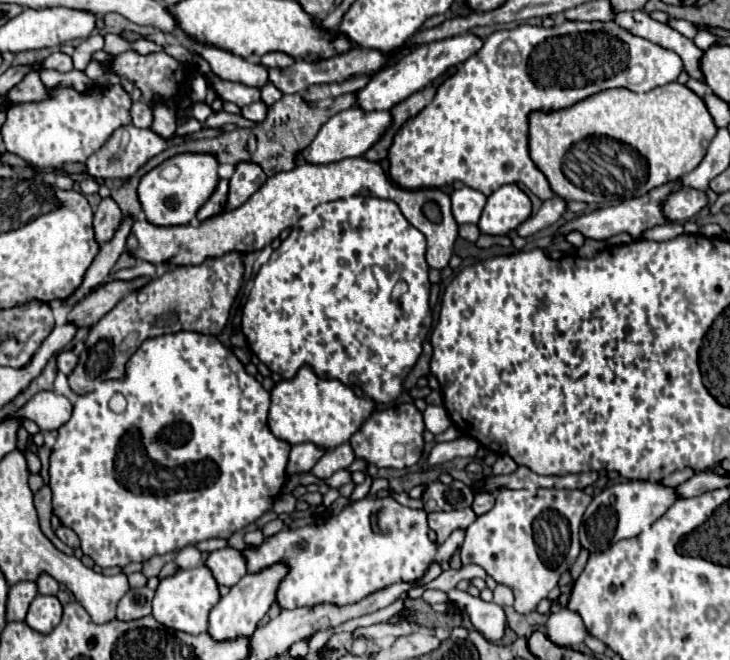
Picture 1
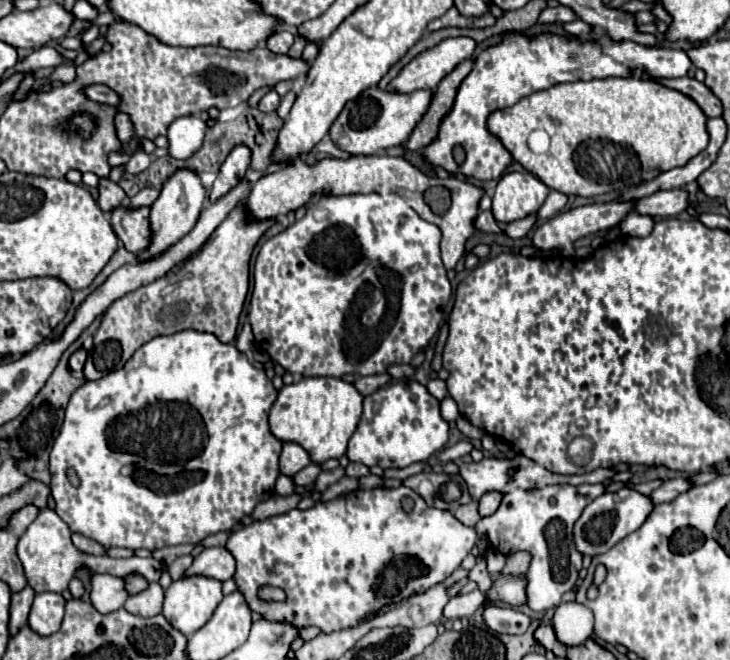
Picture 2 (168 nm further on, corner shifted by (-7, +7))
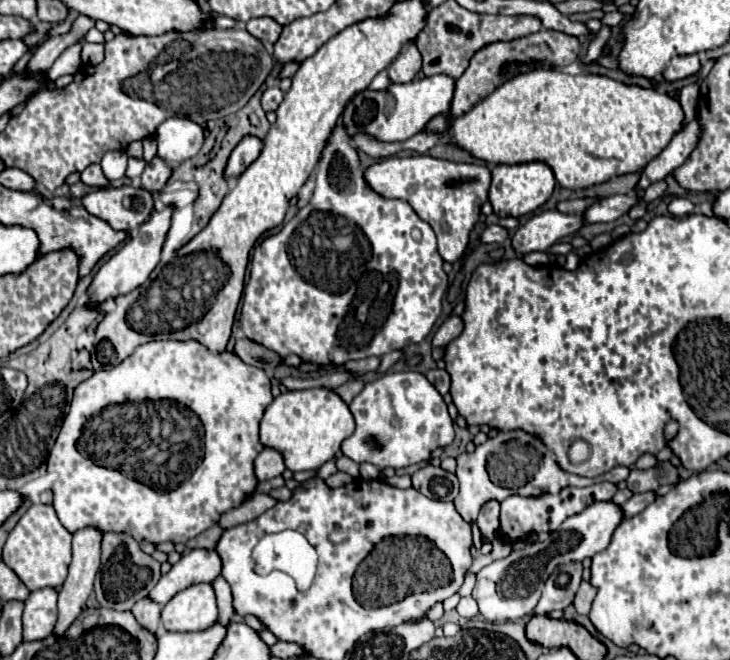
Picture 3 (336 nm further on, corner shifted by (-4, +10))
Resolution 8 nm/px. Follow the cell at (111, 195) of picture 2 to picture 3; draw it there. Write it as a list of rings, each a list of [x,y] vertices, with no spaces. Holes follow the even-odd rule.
[[[89,164],[89,168],[85,168],[81,172],[81,182],[85,182],[87,186],[93,186],[93,188],[109,186],[109,180],[105,178],[105,174],[103,174],[99,164]]]

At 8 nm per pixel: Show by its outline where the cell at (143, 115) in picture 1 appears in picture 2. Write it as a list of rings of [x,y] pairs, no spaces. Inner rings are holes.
[[[98,83],[86,85],[84,93],[90,101],[96,101],[96,103],[106,103],[106,105],[118,105],[120,103],[120,95],[114,89],[110,89],[108,85],[98,85]]]

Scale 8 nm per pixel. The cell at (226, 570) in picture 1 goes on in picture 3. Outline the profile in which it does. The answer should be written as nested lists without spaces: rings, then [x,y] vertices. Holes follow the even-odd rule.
[[[189,550],[167,574],[161,576],[157,586],[147,594],[157,604],[167,604],[177,592],[201,584],[213,582],[221,574],[221,558],[215,550]]]

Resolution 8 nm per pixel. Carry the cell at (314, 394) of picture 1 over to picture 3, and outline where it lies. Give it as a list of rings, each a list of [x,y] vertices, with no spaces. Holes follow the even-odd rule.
[[[293,390],[279,394],[265,410],[259,428],[259,440],[265,448],[281,452],[285,468],[291,472],[315,470],[327,460],[333,460],[341,442],[353,434],[355,420],[349,406],[331,390]]]

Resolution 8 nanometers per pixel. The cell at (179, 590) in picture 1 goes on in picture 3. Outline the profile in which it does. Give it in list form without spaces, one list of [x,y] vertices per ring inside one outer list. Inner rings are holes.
[[[195,584],[175,594],[161,610],[161,624],[169,632],[199,632],[217,622],[211,584]]]

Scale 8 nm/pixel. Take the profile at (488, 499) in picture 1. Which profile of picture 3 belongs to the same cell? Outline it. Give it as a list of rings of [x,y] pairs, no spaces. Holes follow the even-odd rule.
[[[487,502],[483,504],[477,524],[481,528],[481,536],[483,536],[483,544],[481,544],[481,552],[489,554],[493,546],[491,542],[497,538],[497,528],[499,528],[499,502]]]

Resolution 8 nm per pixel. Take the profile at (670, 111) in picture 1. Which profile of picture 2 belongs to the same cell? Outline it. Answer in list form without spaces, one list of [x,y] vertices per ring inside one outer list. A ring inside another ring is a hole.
[[[610,77],[560,83],[532,93],[508,109],[492,113],[488,129],[504,143],[514,161],[524,165],[526,171],[534,173],[548,187],[566,195],[596,197],[626,193],[626,189],[654,179],[660,171],[684,167],[688,159],[708,147],[706,121],[708,117],[700,105],[676,89],[652,79]],[[534,129],[544,129],[552,137],[550,151],[544,155],[532,153],[526,145]],[[600,141],[618,147],[620,155],[604,159]]]

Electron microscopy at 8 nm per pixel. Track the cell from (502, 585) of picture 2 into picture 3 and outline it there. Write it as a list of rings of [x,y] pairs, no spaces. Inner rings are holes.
[[[595,502],[583,512],[567,518],[557,532],[551,532],[545,542],[527,544],[519,552],[511,552],[509,556],[491,562],[483,570],[477,572],[477,582],[473,588],[473,598],[479,606],[479,612],[489,622],[507,622],[523,616],[531,616],[539,598],[545,580],[553,574],[553,570],[567,562],[581,562],[583,558],[593,556],[607,548],[611,534],[621,524],[623,512],[613,502]]]

